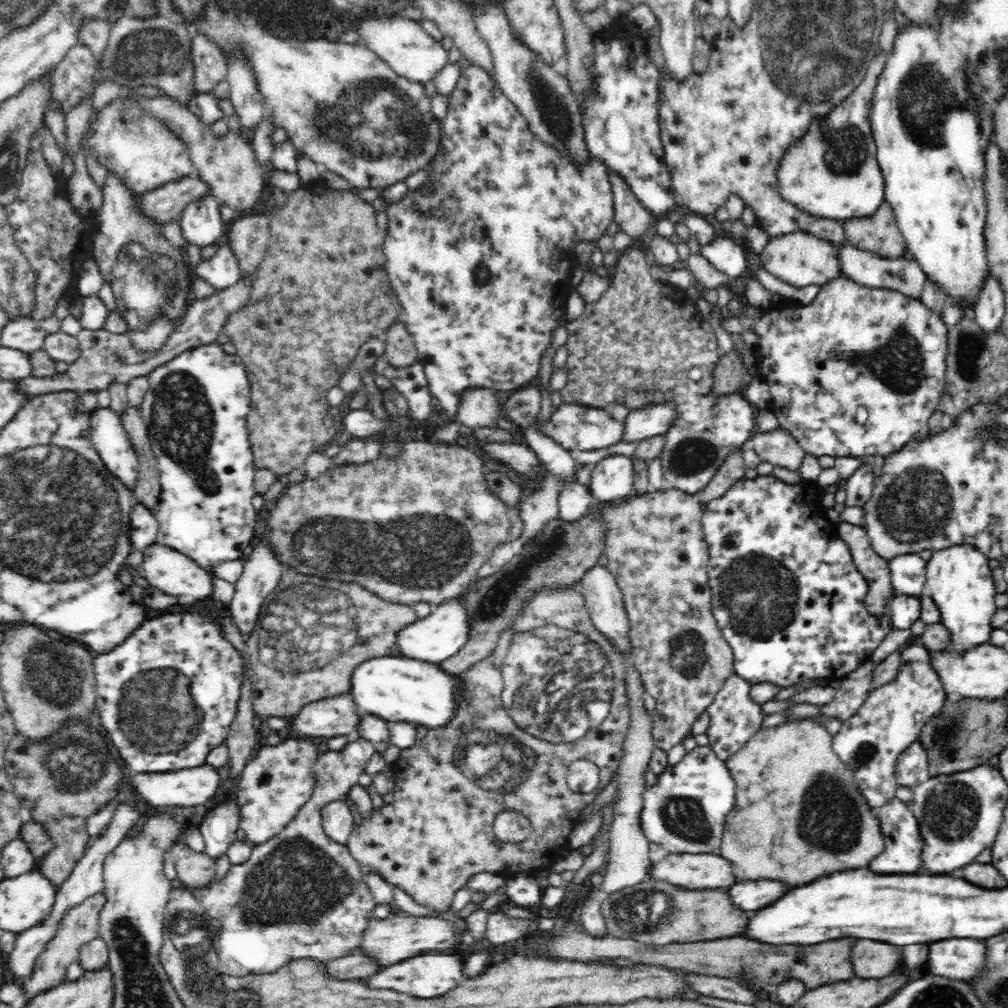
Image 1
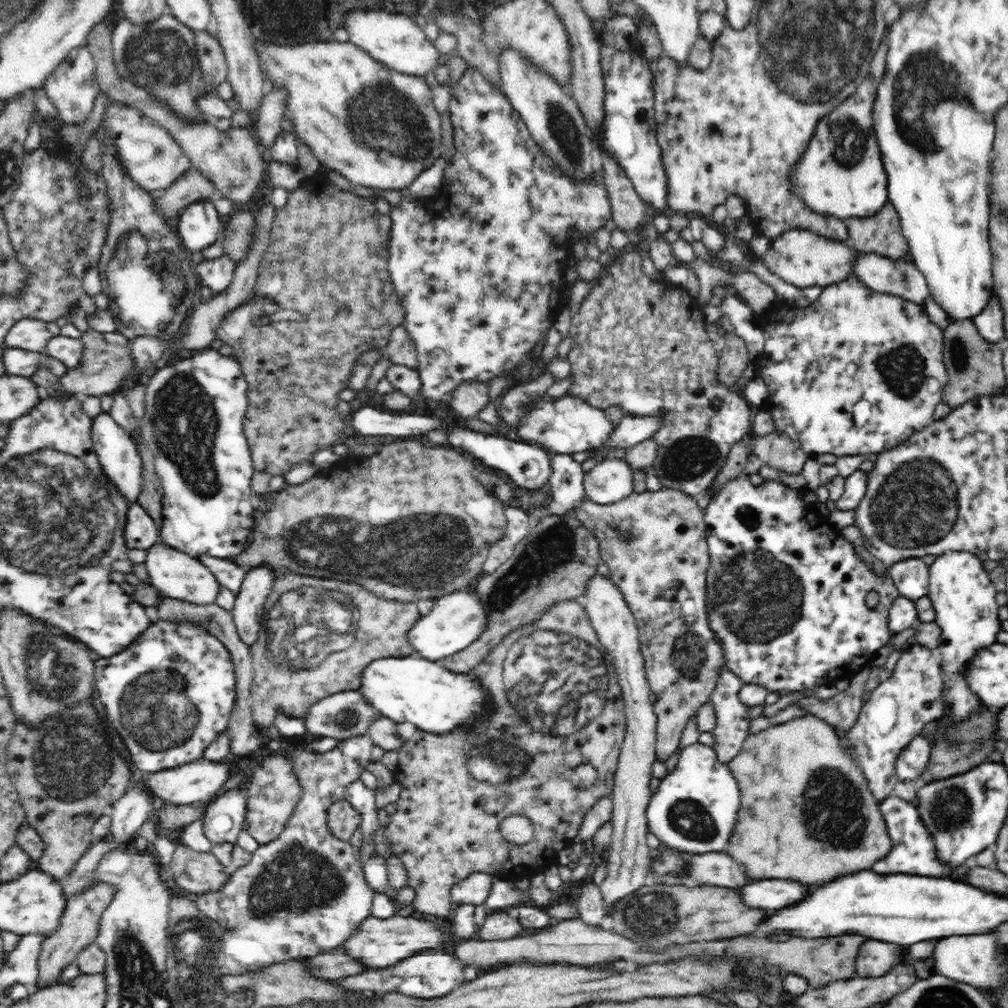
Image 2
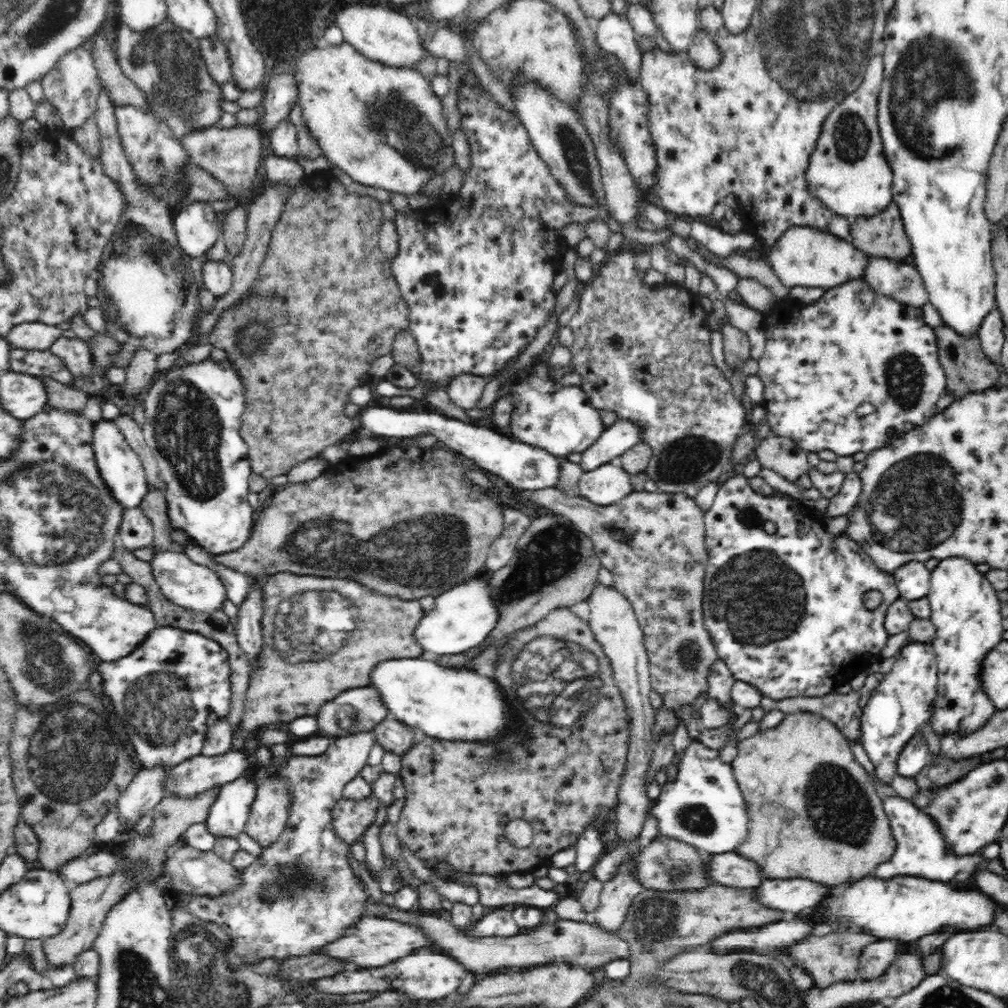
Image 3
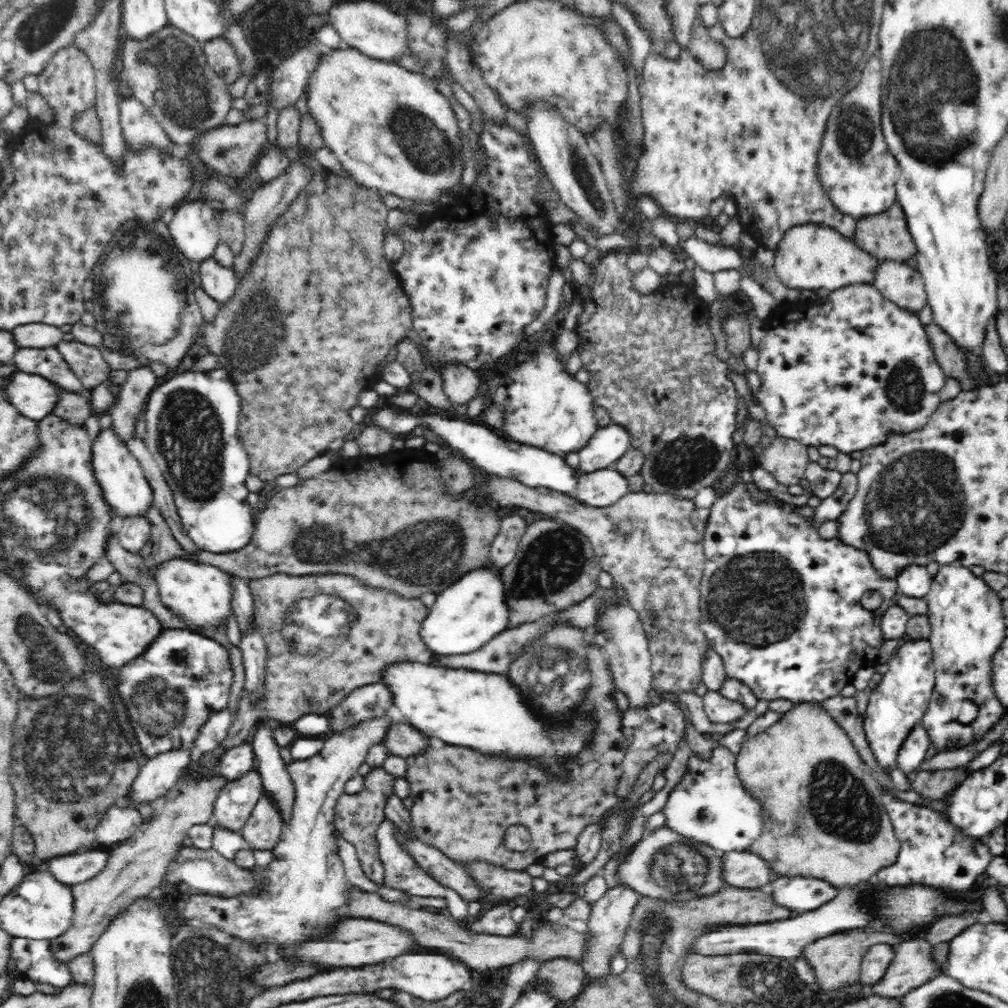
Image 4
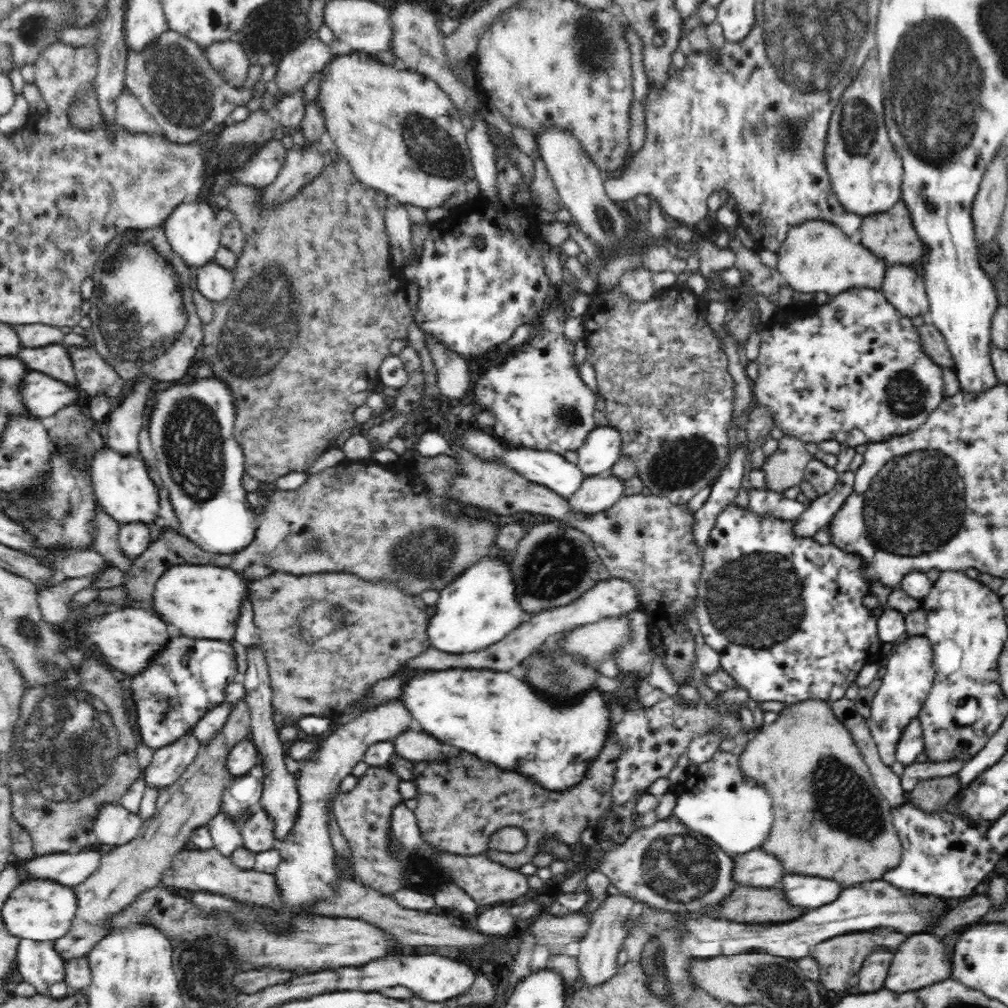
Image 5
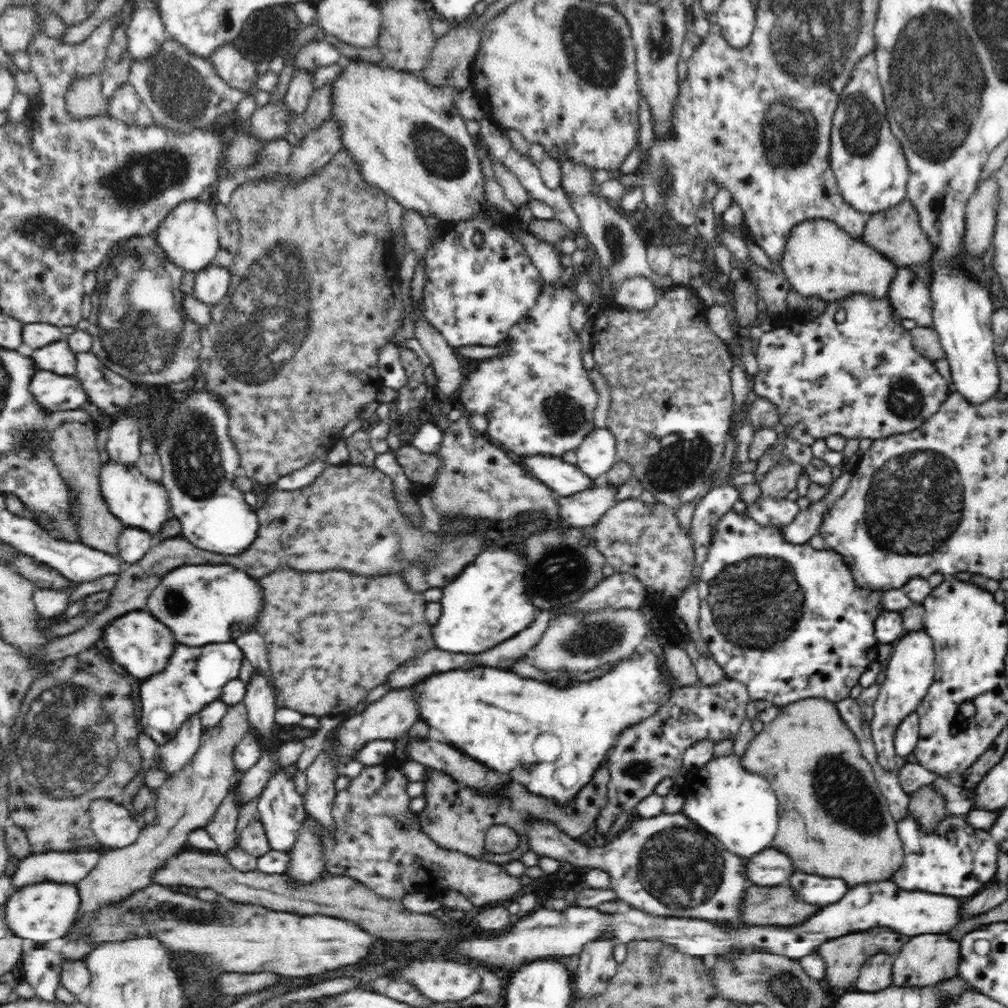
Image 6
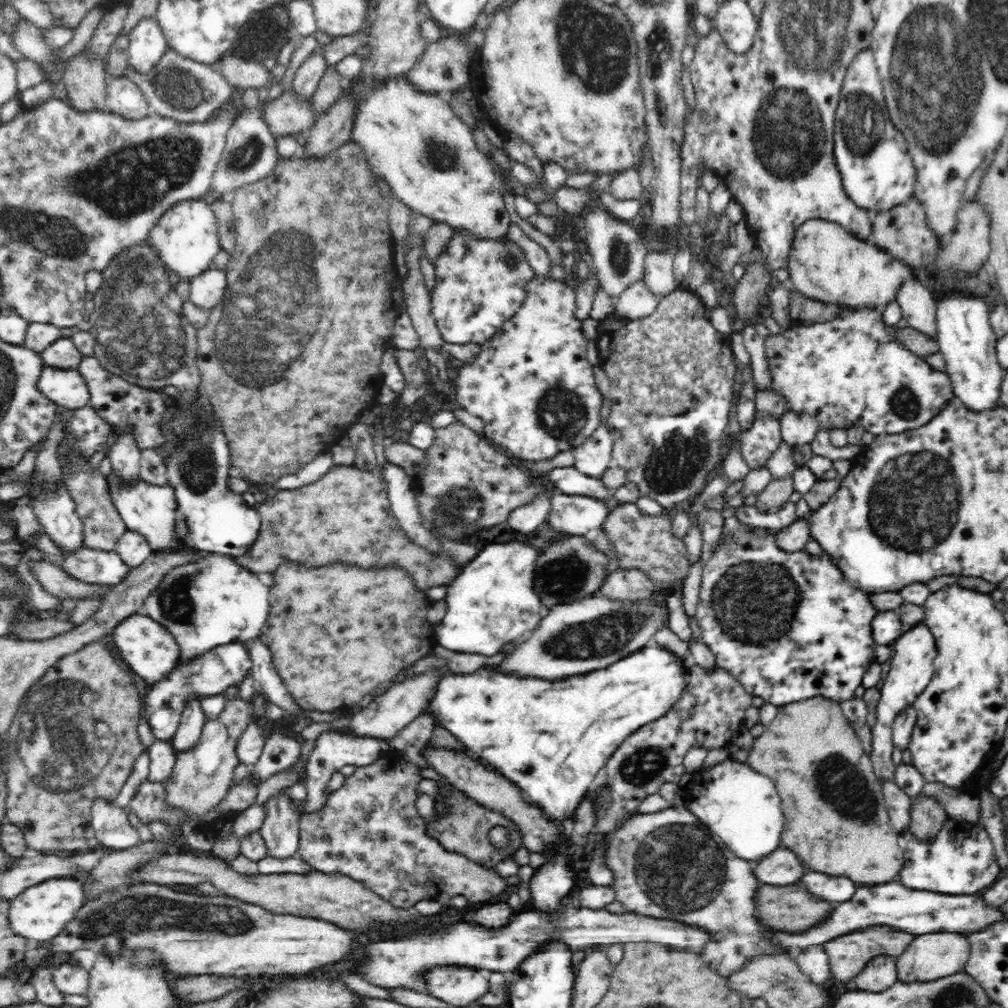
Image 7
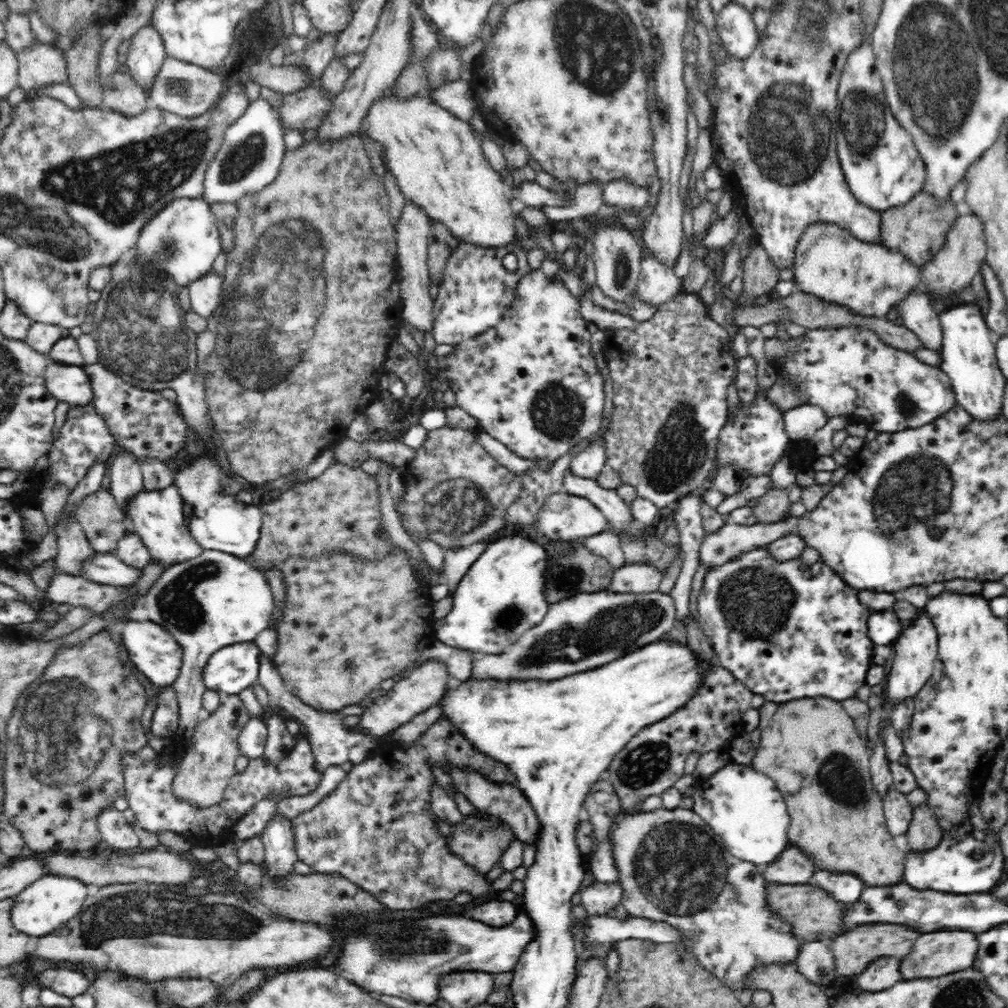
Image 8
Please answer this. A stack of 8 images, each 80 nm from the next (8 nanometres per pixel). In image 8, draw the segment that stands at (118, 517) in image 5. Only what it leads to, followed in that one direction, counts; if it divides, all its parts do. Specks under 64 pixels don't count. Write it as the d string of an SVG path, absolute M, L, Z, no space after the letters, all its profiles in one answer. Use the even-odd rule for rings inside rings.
M176 483L170 484L162 490L152 492L142 490L125 504L124 514L128 517L129 526L147 546L152 560L162 563L164 570L169 569L172 565L192 560L192 558L200 556L203 551L189 533L184 508L184 501Z

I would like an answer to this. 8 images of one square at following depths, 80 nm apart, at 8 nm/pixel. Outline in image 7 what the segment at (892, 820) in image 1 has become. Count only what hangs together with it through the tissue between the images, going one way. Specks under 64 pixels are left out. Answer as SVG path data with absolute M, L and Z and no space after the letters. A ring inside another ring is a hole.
M948 818L932 841L920 841L908 830L908 845L903 853L905 863L900 869L900 882L914 890L930 890L942 894L976 894L999 879L1002 861L1000 861L992 839L984 828L972 824L962 818Z

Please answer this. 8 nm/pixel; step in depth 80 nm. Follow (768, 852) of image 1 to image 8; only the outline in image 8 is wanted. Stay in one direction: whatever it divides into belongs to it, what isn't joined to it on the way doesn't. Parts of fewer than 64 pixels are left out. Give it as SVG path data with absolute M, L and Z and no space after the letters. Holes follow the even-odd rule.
M816 697L778 704L777 710L769 720L768 727L760 736L759 748L753 755L751 766L755 771L767 774L776 783L776 786L782 790L784 796L790 796L790 798L792 798L790 802L786 802L786 804L788 804L788 812L790 812L789 816L792 816L792 822L790 822L790 826L788 827L788 838L790 838L792 844L796 844L797 848L802 848L806 854L810 854L810 856L816 860L816 868L822 868L822 870L834 870L834 872L854 872L854 874L858 874L868 886L892 886L892 882L902 882L902 878L904 878L905 853L896 847L894 844L894 837L888 832L887 823L885 822L885 816L883 813L883 800L880 799L880 795L872 786L869 767L870 757L871 753L868 750L865 739L857 732L856 724L854 724L852 718L849 718L846 709L841 705L841 701L833 701L826 697ZM778 734L786 734L786 738L788 738L792 744L796 742L798 746L770 746L770 744L774 744L774 736L778 736ZM830 752L834 752L834 758L832 758L832 760L834 760L834 766L832 766L832 768L828 766L830 760L826 760L826 758L830 756ZM822 756L826 756L826 758L822 758ZM824 762L826 762L826 766L822 766ZM816 768L820 768L820 770L826 768L826 772L810 774L810 772L816 770ZM784 788L786 788L786 790L784 790ZM790 788L794 788L794 790L790 790ZM820 796L822 796L822 798L820 798ZM820 800L822 800L822 802L820 802ZM864 872L866 872L866 876L864 876ZM872 872L874 872L874 876L872 876ZM878 874L880 874L880 876L878 876Z

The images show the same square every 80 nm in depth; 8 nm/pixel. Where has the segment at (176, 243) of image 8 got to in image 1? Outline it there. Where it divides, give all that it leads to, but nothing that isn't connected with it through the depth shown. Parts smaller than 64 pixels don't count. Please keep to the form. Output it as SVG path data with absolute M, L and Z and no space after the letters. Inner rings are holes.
M212 194L188 203L179 223L188 245L202 248L223 241L226 223L220 217L218 200Z

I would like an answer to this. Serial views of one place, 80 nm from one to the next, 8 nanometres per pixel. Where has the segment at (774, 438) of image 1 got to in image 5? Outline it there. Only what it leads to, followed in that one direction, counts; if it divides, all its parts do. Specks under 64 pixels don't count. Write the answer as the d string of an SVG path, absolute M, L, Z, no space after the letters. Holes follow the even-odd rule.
M784 435L772 457L761 466L764 473L764 489L784 493L788 488L799 486L806 480L805 468L813 455L799 438Z

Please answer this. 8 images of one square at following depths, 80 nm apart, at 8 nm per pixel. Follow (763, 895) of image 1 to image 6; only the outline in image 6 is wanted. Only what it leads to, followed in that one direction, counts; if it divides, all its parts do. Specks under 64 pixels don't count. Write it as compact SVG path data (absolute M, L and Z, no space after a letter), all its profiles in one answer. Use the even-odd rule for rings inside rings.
M794 874L790 878L790 886L800 894L800 898L808 904L832 904L844 898L848 892L848 884L840 878L822 878L816 874Z

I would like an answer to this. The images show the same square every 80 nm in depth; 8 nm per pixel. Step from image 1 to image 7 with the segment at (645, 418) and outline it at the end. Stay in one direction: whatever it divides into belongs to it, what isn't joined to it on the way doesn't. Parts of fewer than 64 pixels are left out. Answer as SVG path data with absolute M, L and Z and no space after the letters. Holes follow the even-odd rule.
M609 394L600 406L600 424L581 445L574 448L574 464L582 474L599 479L611 466L612 437L608 432L607 419L612 407Z

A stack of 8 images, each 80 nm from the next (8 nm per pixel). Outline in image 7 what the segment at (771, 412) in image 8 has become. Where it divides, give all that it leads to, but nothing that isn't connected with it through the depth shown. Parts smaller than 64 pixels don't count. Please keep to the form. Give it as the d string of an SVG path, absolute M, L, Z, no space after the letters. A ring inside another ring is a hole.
M756 410L754 412L754 419L750 426L746 426L744 430L741 428L738 431L738 436L728 435L728 438L724 438L724 454L727 451L731 451L732 447L738 447L742 458L750 467L750 470L760 469L765 467L768 459L778 450L778 447L783 442L783 436L781 435L781 419L778 416L772 416L767 412L760 412Z

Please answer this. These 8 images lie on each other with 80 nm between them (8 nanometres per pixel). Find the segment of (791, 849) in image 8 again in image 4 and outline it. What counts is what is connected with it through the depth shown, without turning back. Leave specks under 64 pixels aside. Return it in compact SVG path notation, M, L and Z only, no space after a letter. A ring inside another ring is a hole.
M752 852L723 853L722 876L725 885L738 886L738 888L760 888L768 882L772 882L776 876L772 870L768 870L768 862L764 862L761 856Z

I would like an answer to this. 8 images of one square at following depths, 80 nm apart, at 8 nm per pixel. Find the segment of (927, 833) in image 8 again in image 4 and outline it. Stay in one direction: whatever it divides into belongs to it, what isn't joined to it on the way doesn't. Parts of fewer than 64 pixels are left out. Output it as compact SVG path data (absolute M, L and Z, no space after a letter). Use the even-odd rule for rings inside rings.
M966 766L952 770L920 771L912 782L914 792L925 801L944 800L967 777Z

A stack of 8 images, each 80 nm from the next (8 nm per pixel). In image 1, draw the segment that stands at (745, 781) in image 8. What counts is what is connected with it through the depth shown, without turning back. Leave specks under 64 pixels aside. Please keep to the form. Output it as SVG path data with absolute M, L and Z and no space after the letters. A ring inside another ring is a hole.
M697 745L678 764L667 765L657 776L656 784L644 790L640 829L647 840L658 842L674 854L716 854L720 850L724 814L732 810L735 792L735 781L725 762L708 745Z

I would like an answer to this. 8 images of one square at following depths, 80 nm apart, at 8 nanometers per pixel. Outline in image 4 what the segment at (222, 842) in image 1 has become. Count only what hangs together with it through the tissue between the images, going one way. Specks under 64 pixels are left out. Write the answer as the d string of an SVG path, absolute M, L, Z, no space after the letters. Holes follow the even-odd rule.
M250 770L240 778L227 781L219 790L214 803L214 814L208 824L219 824L228 830L239 830L248 820L252 809L261 797L263 780L256 770Z

